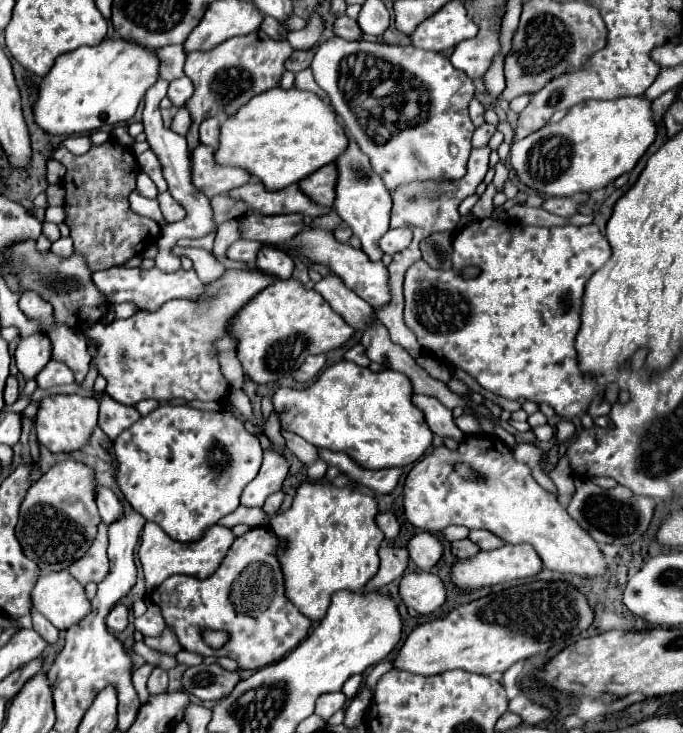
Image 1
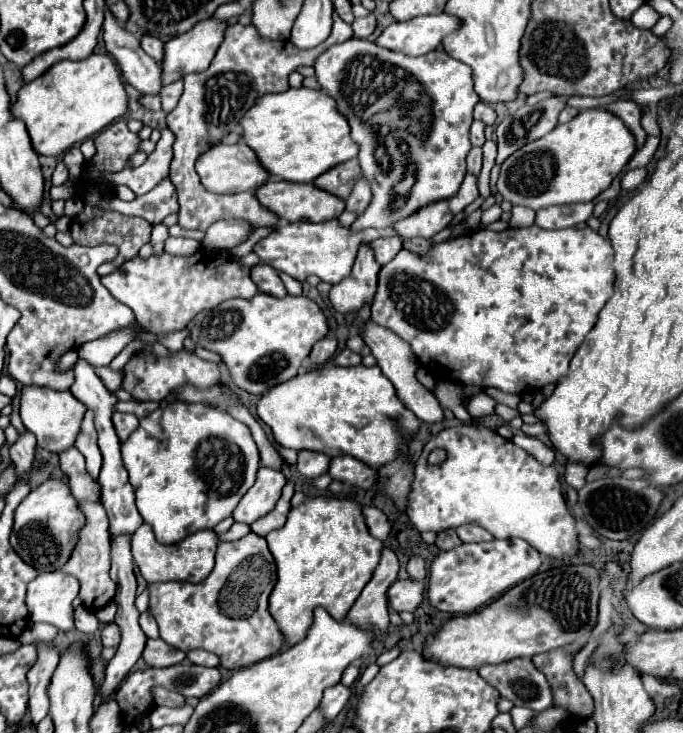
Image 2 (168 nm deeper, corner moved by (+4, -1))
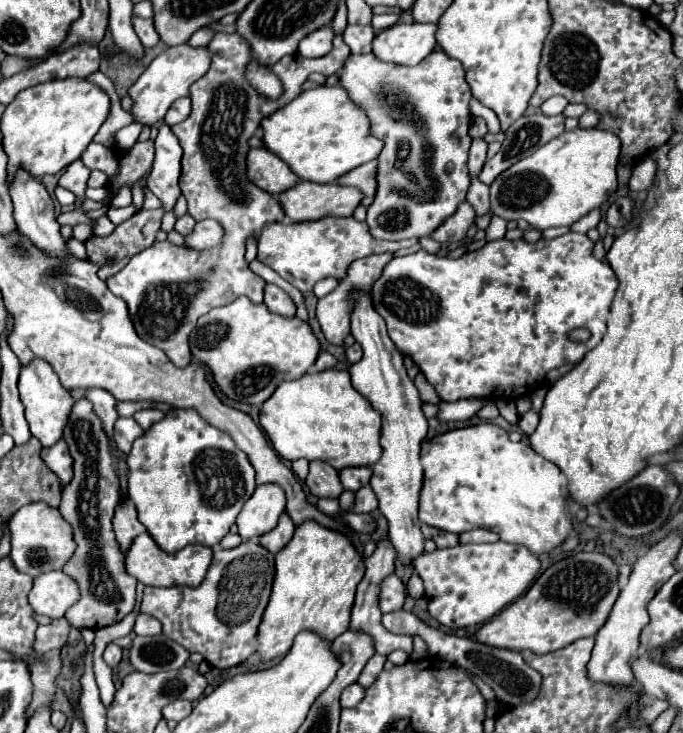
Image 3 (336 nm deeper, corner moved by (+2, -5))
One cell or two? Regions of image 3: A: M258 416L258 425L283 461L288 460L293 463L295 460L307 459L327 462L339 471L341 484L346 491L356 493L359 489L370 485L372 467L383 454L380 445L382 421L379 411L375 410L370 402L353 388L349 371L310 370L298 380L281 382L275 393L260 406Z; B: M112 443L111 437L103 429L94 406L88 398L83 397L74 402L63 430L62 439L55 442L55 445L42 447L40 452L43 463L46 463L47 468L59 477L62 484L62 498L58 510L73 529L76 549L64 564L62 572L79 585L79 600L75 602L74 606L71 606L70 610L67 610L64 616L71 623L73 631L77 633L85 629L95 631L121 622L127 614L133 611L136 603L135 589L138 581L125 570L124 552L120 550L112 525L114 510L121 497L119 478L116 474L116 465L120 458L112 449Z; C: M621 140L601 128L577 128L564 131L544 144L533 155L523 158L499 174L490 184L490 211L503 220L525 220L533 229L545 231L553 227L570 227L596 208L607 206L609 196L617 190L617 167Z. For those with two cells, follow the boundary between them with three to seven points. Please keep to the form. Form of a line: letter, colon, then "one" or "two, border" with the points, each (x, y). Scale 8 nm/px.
A: two, border (371, 467), (366, 465), (348, 466), (343, 467), (339, 471)
B: two, border (61, 439), (66, 444), (68, 452), (72, 457), (72, 476), (62, 486)
C: one

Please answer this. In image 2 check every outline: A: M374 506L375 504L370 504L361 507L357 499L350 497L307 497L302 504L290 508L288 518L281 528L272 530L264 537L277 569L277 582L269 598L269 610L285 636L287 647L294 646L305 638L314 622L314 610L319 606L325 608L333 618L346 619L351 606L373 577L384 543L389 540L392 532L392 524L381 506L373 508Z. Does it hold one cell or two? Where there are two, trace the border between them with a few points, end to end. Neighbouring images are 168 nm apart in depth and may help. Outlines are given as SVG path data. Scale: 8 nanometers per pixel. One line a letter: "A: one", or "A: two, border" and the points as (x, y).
A: two, border (362, 507), (361, 511), (364, 515), (364, 522), (368, 531), (374, 537), (384, 542)

